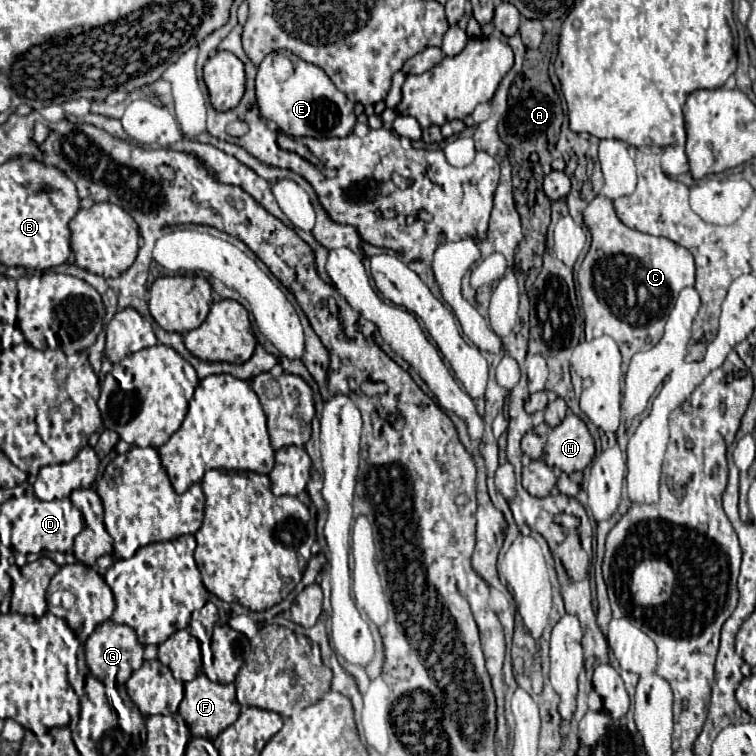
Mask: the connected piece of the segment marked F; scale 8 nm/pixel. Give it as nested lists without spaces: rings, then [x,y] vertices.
[[[200,673],[190,683],[184,683],[184,699],[180,703],[178,713],[182,715],[182,719],[186,719],[186,725],[190,727],[192,735],[214,739],[238,719],[240,703],[236,701],[236,689],[232,683],[228,683],[228,685],[214,683],[204,673]]]

